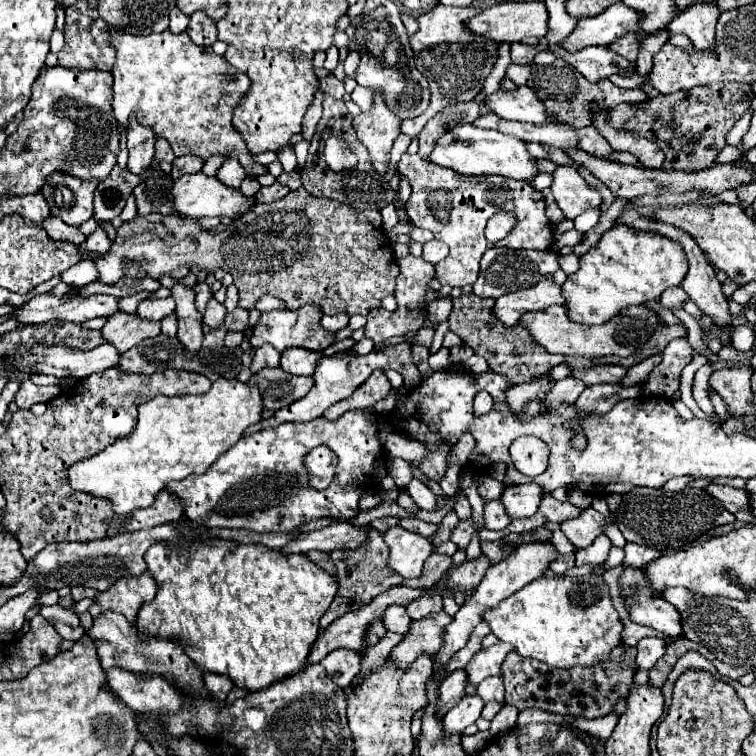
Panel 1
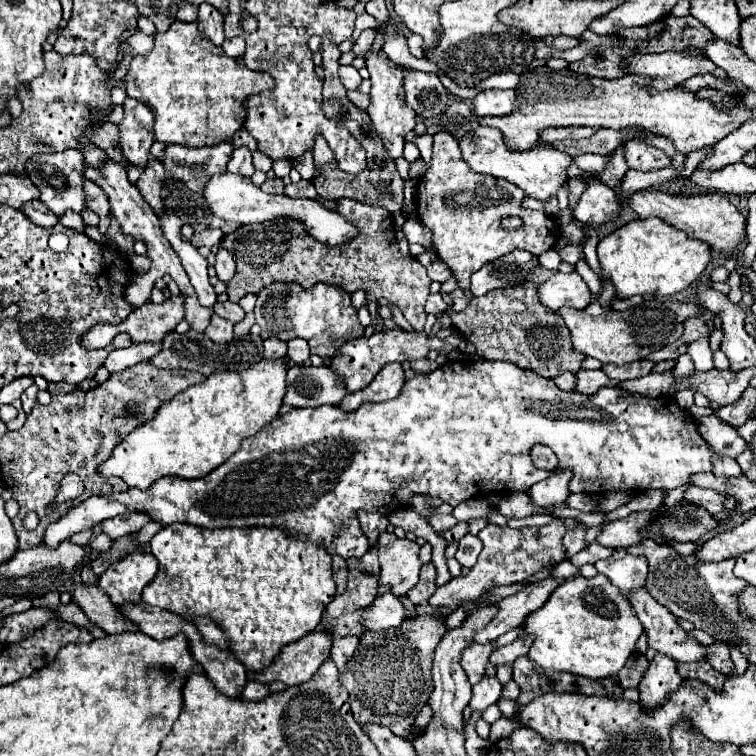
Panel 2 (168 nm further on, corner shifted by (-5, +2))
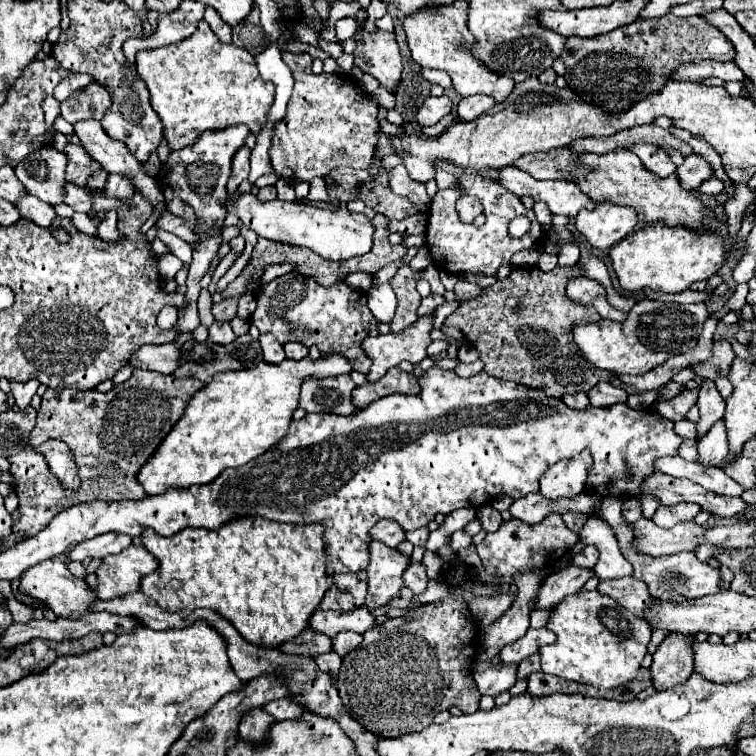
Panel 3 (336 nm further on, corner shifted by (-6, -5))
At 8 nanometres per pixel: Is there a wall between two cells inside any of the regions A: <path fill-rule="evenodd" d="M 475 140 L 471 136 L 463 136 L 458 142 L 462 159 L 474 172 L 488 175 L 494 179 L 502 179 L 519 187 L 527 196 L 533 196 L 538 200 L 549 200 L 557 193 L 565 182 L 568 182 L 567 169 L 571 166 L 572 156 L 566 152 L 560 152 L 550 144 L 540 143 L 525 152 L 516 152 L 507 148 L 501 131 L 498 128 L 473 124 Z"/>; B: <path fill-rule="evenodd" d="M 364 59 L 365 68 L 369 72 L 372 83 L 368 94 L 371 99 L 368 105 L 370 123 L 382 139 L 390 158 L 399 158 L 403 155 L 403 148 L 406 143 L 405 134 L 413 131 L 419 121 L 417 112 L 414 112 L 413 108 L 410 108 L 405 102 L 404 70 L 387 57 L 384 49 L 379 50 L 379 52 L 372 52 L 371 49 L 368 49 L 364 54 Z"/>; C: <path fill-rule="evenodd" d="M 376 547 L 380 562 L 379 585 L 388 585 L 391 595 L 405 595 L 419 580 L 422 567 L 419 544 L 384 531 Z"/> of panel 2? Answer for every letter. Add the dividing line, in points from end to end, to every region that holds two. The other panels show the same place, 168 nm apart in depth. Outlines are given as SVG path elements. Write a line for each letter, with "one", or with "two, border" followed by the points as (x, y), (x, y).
A: one
B: one
C: one

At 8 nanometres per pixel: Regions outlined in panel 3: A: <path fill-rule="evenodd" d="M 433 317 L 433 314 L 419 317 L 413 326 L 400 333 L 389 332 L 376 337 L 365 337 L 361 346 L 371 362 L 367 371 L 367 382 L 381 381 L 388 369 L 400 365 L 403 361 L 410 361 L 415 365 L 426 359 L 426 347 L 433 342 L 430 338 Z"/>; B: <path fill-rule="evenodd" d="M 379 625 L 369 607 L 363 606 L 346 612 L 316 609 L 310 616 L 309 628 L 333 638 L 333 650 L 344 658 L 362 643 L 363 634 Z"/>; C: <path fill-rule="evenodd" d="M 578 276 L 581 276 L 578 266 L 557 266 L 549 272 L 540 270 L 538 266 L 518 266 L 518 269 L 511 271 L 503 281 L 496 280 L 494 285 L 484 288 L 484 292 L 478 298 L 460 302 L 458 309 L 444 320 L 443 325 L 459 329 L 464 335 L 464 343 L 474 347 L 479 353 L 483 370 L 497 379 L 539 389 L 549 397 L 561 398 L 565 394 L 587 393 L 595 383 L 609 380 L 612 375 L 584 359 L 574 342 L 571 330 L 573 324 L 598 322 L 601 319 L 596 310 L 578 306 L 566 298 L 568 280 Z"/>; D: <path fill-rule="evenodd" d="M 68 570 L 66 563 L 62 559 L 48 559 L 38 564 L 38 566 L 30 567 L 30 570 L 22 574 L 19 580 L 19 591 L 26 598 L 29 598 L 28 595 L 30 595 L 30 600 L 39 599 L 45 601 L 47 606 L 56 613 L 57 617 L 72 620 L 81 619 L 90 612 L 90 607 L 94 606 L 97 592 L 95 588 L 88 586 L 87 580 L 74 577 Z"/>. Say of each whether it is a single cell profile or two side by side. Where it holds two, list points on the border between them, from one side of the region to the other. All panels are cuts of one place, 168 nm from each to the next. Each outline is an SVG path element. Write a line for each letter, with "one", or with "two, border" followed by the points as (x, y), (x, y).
A: one
B: two, border (362, 635), (351, 630), (342, 630), (332, 637)
C: one
D: one

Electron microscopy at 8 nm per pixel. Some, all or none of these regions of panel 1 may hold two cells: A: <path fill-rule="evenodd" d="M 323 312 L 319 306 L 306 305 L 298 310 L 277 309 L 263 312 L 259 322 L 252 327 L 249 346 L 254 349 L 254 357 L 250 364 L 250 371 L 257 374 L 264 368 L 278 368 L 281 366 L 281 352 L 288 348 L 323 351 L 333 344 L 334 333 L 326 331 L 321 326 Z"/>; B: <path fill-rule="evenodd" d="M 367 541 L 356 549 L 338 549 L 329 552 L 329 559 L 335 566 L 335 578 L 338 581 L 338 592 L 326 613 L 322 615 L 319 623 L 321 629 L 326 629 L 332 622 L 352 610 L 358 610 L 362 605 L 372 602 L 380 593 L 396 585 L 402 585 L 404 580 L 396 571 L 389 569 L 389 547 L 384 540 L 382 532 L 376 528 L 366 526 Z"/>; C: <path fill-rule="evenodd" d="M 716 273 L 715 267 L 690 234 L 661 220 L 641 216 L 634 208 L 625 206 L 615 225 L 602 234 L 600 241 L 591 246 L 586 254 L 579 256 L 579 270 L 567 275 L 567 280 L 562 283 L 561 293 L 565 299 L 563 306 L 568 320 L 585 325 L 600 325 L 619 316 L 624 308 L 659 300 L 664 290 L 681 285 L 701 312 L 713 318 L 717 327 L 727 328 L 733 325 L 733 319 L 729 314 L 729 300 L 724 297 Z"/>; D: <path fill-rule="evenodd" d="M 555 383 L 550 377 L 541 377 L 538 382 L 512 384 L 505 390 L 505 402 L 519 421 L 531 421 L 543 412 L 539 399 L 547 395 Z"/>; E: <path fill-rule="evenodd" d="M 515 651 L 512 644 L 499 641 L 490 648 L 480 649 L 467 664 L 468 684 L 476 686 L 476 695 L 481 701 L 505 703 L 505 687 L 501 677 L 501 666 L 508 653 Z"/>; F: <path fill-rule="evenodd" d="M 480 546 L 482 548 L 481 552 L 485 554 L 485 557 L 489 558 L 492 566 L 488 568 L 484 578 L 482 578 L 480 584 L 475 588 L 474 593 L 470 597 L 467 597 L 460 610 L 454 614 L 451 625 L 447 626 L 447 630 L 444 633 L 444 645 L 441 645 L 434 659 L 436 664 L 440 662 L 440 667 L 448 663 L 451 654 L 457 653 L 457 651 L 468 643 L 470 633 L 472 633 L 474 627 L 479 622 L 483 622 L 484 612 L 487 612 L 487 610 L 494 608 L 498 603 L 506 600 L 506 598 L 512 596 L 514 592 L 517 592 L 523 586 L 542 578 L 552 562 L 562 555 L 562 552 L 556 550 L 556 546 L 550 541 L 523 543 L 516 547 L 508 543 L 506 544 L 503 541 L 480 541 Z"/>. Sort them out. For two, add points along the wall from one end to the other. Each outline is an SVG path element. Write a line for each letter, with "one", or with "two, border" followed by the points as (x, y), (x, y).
A: two, border (254, 351), (262, 344), (270, 343), (280, 353)
B: one
C: two, border (615, 223), (655, 231), (673, 239), (687, 261), (688, 269), (681, 284)
D: one
E: two, border (500, 676), (490, 675), (485, 677), (476, 687)
F: two, border (515, 547), (506, 557), (492, 564)

